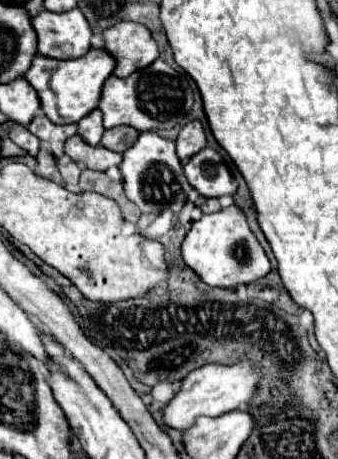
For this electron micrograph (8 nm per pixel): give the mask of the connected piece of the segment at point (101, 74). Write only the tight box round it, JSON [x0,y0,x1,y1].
[25,48,115,124]

